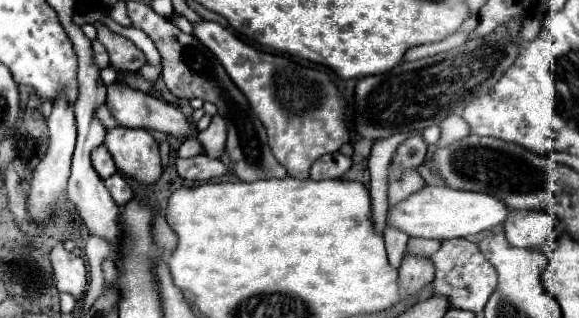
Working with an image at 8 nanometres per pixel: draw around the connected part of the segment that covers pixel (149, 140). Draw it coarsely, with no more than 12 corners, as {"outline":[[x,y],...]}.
{"outline":[[115,127],[103,145],[125,177],[155,185],[163,165],[147,129]]}

